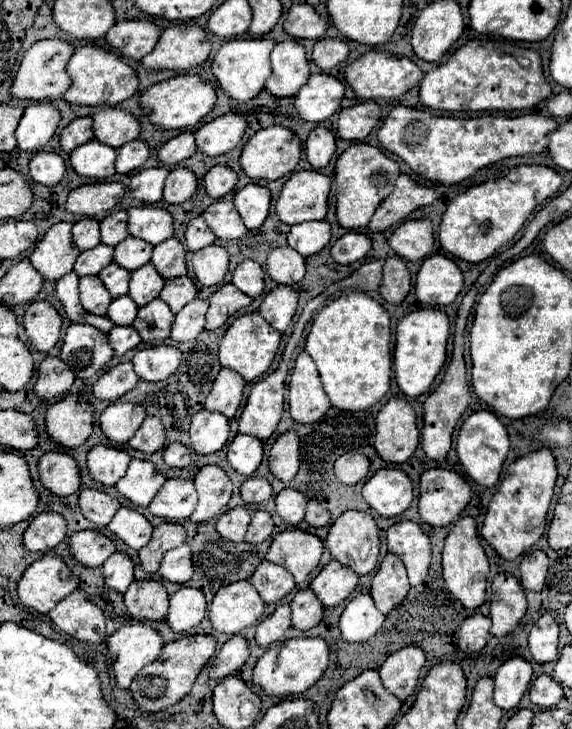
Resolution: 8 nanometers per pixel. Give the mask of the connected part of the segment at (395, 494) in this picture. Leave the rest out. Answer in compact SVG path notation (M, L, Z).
M399 468L377 470L363 486L363 498L379 516L403 514L413 502L413 484Z

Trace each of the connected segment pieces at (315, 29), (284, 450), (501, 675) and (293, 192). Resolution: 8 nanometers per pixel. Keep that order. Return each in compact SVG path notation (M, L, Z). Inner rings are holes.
M297 4L289 10L283 28L293 38L323 38L327 22L311 4Z
M287 430L277 438L269 452L269 468L281 482L291 482L299 470L299 436L295 430Z
M513 656L509 660L505 660L493 680L495 680L495 704L503 710L511 710L517 708L521 696L525 694L525 690L531 684L531 664L521 658L521 656Z
M319 170L295 172L281 188L275 206L279 220L289 226L307 220L323 220L327 216L329 192L331 178Z

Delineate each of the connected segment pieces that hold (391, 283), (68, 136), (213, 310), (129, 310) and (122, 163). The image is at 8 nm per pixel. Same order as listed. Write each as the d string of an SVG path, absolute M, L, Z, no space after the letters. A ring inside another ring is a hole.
M399 256L387 258L383 268L383 284L379 288L381 296L391 304L399 304L405 300L409 290L411 290L411 272L407 268L407 262L401 260Z
M85 116L85 118L75 118L69 126L65 126L61 130L61 148L65 152L75 150L81 144L87 144L89 140L93 140L93 118Z
M223 284L209 298L209 312L207 312L205 330L221 328L233 314L237 314L241 308L245 308L249 304L251 304L251 298L245 296L239 288L235 288L233 284Z
M121 296L121 298L115 298L109 306L109 312L107 316L117 324L117 326L129 326L133 324L135 316L137 316L137 304L131 296Z
M141 138L123 144L121 148L117 148L117 172L127 174L127 172L141 168L143 162L149 158L149 154L151 154L151 150L149 150L147 142Z

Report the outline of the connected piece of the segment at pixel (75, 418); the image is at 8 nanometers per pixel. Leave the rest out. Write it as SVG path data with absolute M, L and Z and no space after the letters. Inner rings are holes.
M75 394L65 396L47 410L47 432L53 442L65 448L81 446L93 430L93 406Z

